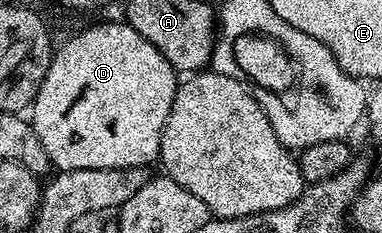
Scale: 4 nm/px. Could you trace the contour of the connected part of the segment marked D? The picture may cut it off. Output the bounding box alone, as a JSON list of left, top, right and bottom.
[32,20,180,170]

